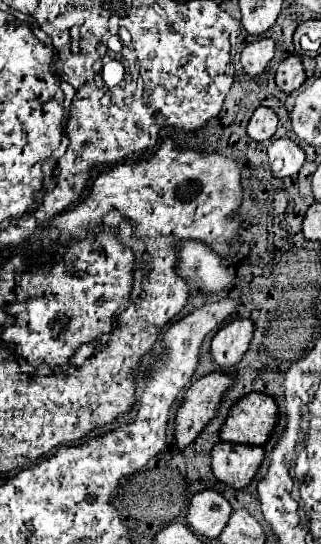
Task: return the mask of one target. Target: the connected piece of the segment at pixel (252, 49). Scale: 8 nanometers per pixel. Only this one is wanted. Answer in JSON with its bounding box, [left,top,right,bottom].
[240,38,276,76]

